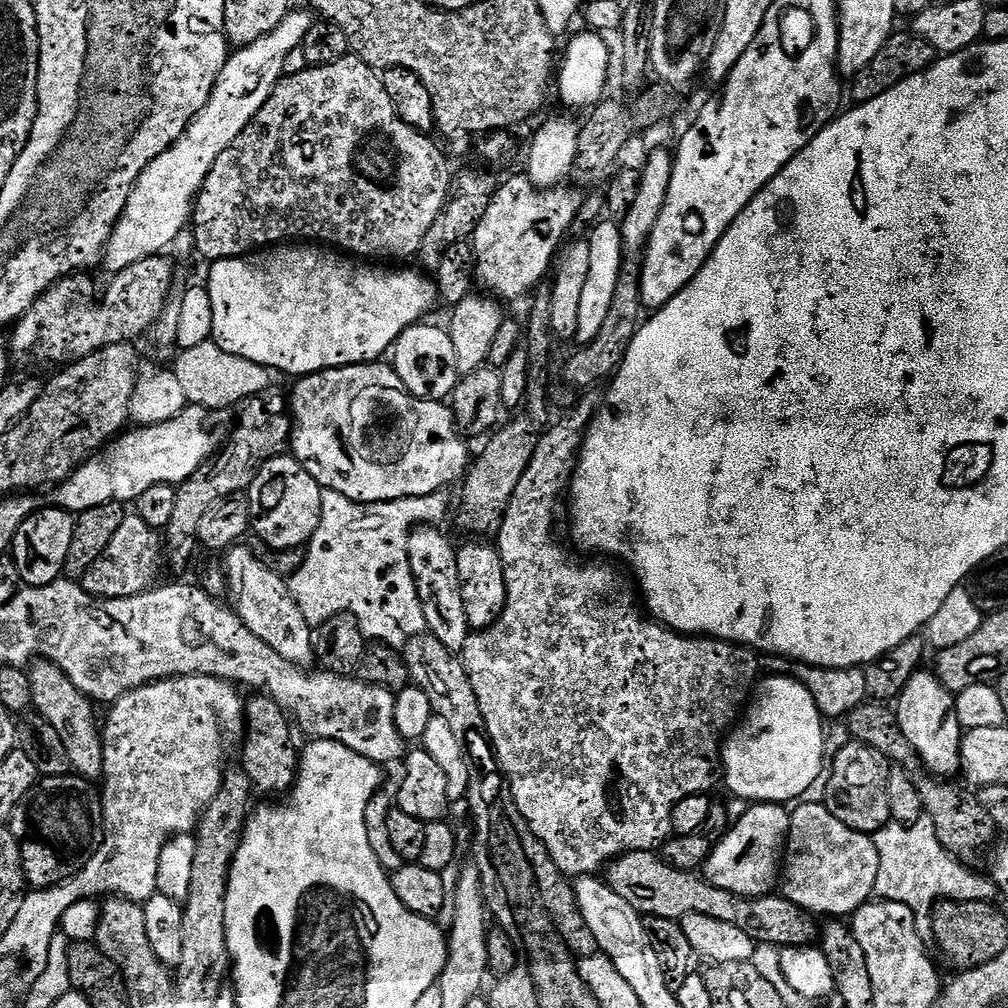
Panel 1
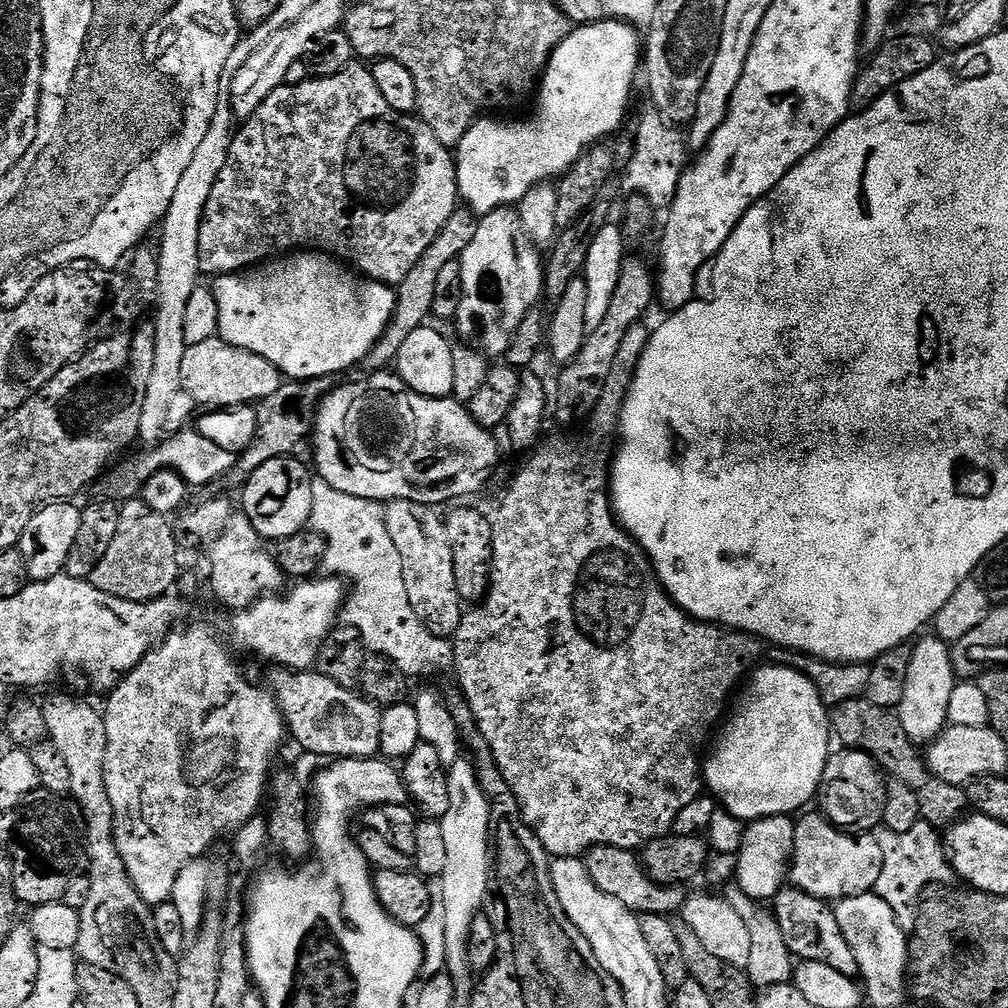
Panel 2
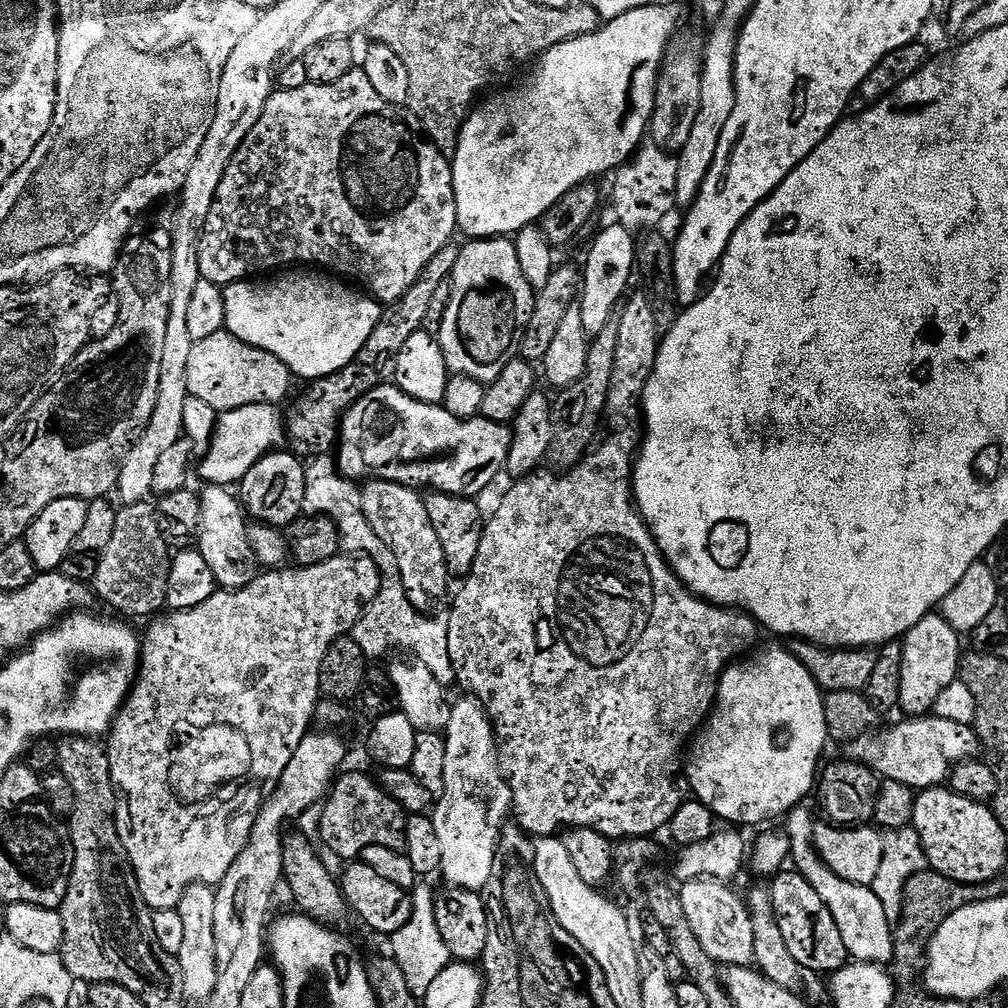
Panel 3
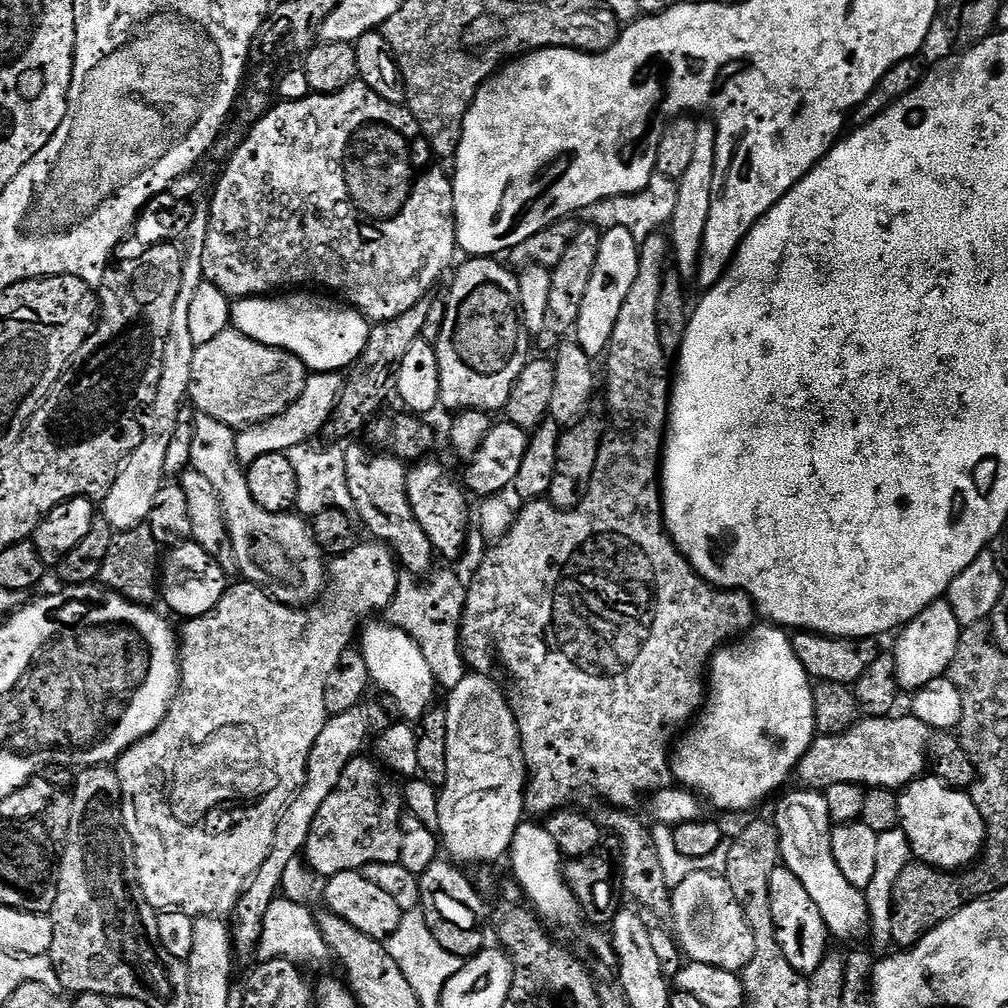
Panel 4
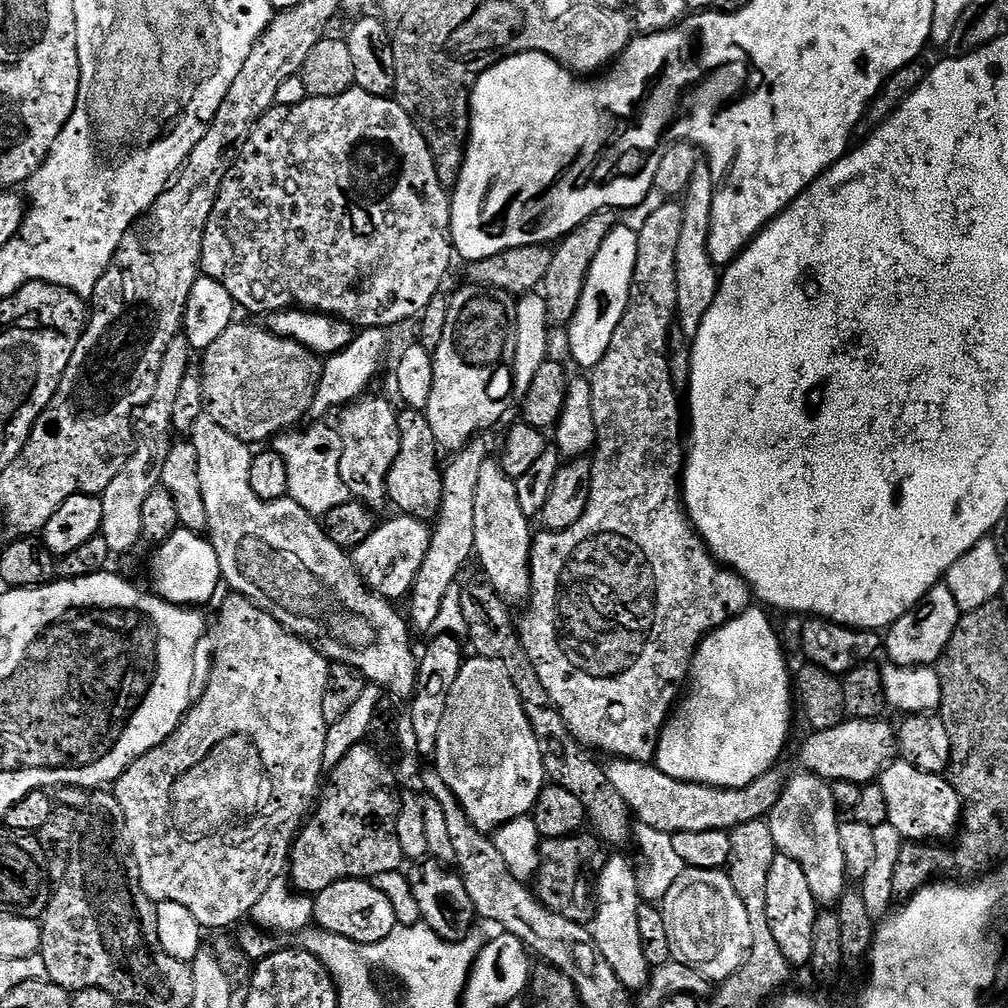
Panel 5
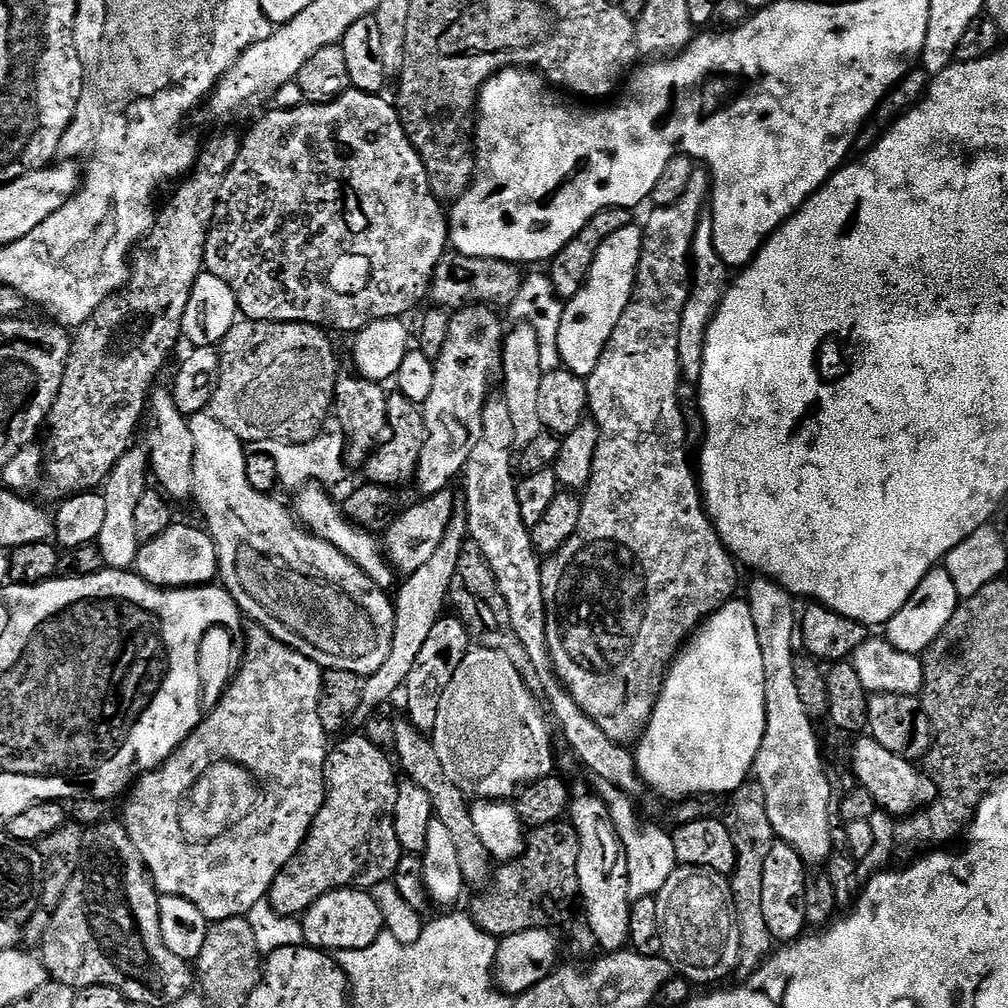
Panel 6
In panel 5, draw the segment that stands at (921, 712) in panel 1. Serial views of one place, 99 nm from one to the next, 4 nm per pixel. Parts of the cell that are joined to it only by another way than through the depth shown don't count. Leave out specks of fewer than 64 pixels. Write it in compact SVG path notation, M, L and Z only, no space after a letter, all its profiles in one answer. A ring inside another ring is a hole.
M947 583L935 584L916 607L910 609L902 618L898 618L898 622L894 622L891 628L887 629L882 640L883 651L888 651L887 659L907 668L927 668L935 665L948 643L952 641L961 615L958 602L954 602L954 594L950 594Z

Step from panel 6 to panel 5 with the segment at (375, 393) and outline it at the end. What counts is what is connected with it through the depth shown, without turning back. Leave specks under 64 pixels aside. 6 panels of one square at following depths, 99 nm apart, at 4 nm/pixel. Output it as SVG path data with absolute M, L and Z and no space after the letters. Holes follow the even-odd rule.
M372 395L352 401L339 413L338 429L342 438L339 472L351 497L378 512L388 502L388 474L401 446L401 430L397 409L386 399Z

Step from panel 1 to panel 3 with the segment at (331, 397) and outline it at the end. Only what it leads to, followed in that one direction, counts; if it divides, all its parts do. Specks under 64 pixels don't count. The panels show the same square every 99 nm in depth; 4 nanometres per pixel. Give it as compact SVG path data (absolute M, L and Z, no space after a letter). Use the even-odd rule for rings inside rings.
M382 382L374 390L370 390L362 398L358 398L348 407L348 411L344 414L344 419L340 421L340 439L338 441L338 471L341 476L348 477L353 482L367 482L371 480L385 480L390 483L404 484L406 487L415 490L431 490L434 492L449 492L452 496L467 496L469 498L479 497L479 492L484 492L496 480L499 472L505 471L504 463L512 449L512 429L507 424L495 424L489 420L485 420L483 416L477 414L470 420L459 420L454 414L450 414L447 410L438 404L427 404L426 402L418 402L414 398L410 398L401 388L397 388L395 383Z

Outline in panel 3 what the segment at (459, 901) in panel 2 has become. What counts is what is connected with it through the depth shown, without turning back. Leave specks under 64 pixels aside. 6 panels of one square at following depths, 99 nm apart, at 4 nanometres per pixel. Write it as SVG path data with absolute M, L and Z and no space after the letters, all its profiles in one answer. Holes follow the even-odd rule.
M464 698L468 700L460 700L451 705L452 713L450 714L450 722L446 731L443 733L446 742L446 774L444 775L444 793L438 797L434 804L434 811L431 813L434 822L434 831L438 833L438 846L442 849L442 862L440 863L440 872L449 880L452 888L465 888L468 892L480 892L487 889L490 882L490 870L494 870L494 854L496 853L496 843L500 841L500 830L504 827L509 819L512 807L512 791L510 786L504 780L504 776L500 773L500 753L496 751L496 733L492 730L492 722L488 719L488 713L484 707L480 705L480 701L475 698Z

